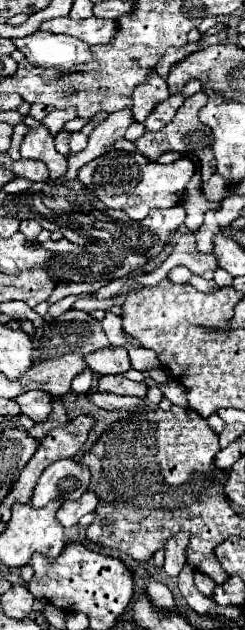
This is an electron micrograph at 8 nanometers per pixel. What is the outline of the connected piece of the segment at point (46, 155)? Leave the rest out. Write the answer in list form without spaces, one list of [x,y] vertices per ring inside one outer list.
[[[44,126],[30,128],[30,132],[26,134],[26,138],[20,146],[20,154],[22,154],[22,158],[32,158],[32,160],[44,162],[50,170],[50,182],[66,176],[68,158],[62,156],[54,148],[54,136],[50,136],[50,130]]]

